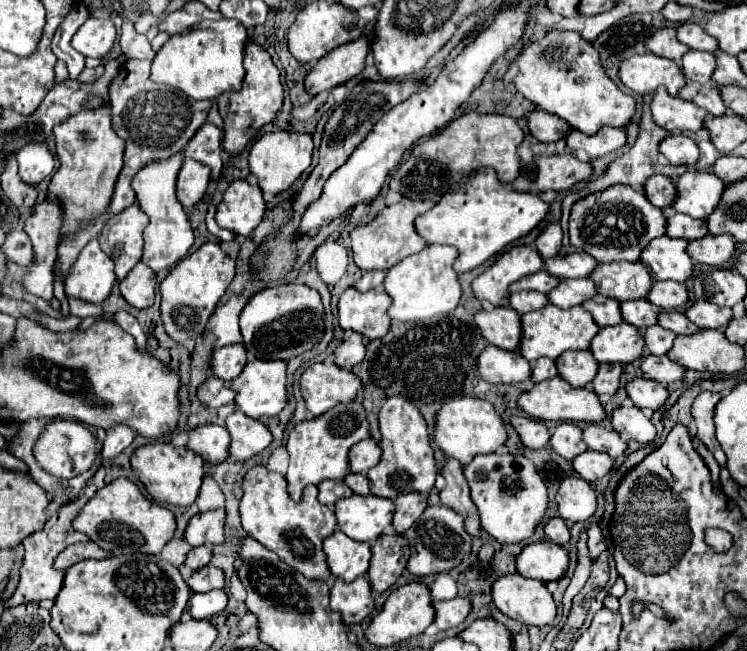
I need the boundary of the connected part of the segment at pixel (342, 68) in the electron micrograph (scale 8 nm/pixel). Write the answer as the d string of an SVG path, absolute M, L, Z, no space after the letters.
M360 37L358 41L350 41L350 45L342 45L342 49L334 49L334 53L322 57L304 77L304 89L310 95L318 95L356 77L364 69L368 47L370 41Z

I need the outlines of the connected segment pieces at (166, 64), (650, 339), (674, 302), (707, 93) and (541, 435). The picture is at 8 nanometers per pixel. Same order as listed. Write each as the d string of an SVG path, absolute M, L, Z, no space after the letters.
M234 19L202 21L186 33L170 37L152 61L152 81L180 89L192 99L216 99L226 91L238 91L244 79L244 41L248 33Z
M654 325L654 327L648 327L642 331L642 337L644 337L644 347L646 347L646 353L652 353L652 355L666 355L668 349L672 347L676 335L662 329L660 325Z
M654 281L646 299L660 309L678 309L688 301L688 291L676 281Z
M704 85L704 87L700 87L692 101L694 101L698 107L706 109L710 115L722 115L722 113L726 111L724 101L722 101L718 89L714 89L712 85Z
M512 417L512 427L516 429L520 441L528 449L542 449L550 441L550 431L536 419L530 417Z

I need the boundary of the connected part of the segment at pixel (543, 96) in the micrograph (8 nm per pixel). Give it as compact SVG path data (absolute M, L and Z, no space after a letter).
M548 31L542 39L524 47L516 55L514 65L518 67L514 85L526 99L586 135L594 135L604 125L626 127L634 115L634 99L610 81L600 65L598 51L574 31Z

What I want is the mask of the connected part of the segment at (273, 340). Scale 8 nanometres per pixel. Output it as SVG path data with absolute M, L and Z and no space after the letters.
M278 285L258 291L240 313L240 331L246 351L256 359L288 361L310 351L324 333L324 307L318 291L306 285Z

